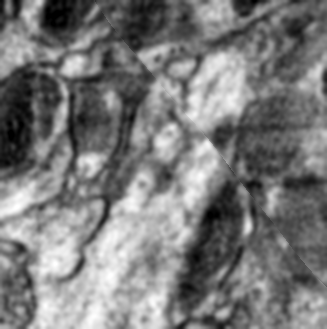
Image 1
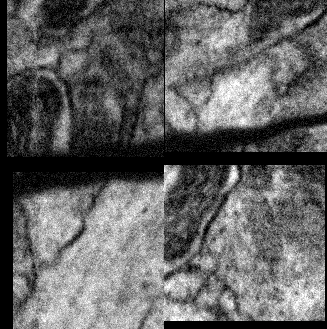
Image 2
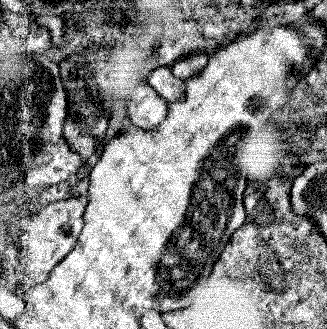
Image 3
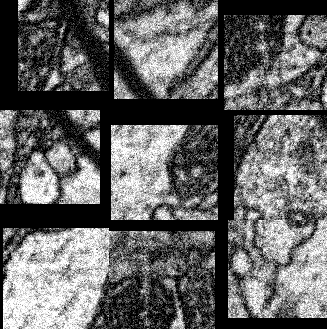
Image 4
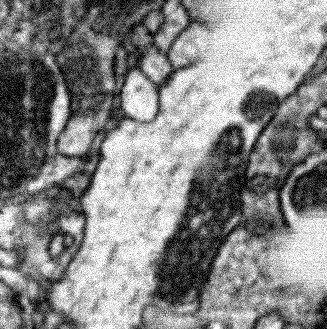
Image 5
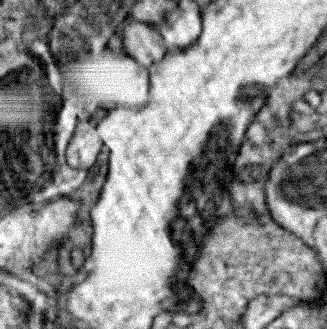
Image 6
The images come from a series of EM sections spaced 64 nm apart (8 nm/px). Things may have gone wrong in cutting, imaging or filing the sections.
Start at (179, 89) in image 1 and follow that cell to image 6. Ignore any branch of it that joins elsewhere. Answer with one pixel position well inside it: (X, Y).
(143, 42)

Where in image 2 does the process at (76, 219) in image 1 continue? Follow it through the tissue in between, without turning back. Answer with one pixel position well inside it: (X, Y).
(54, 207)

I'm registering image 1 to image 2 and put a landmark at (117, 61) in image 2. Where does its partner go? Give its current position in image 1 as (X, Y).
(119, 63)

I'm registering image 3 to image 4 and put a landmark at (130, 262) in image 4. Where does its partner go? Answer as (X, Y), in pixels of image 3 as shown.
(9, 41)

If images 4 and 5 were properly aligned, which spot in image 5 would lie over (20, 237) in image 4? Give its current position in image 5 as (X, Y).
(113, 128)

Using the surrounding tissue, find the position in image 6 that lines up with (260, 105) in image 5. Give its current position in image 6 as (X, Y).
(252, 94)

